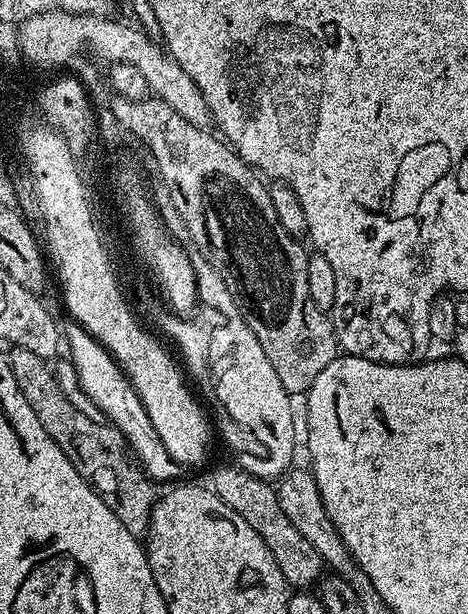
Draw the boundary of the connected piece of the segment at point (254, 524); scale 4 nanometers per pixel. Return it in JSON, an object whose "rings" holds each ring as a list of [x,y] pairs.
{"rings":[[[231,466],[231,468],[218,469],[212,476],[210,487],[218,498],[222,498],[222,502],[226,502],[226,506],[230,506],[230,510],[234,510],[234,514],[242,514],[242,518],[246,518],[246,522],[250,522],[250,526],[258,534],[258,538],[262,538],[262,542],[266,542],[266,546],[270,546],[270,554],[274,554],[284,575],[284,581],[288,585],[296,590],[304,590],[315,585],[321,579],[326,568],[322,557],[294,528],[290,519],[286,518],[285,511],[279,505],[277,489],[269,481],[260,480],[254,474]]]}

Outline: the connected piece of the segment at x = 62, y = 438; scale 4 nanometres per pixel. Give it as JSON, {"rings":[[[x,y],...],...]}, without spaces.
{"rings":[[[13,347],[11,351],[7,357],[10,370],[14,370],[14,382],[18,382],[22,398],[30,402],[30,410],[38,414],[42,430],[46,430],[46,434],[58,442],[58,450],[70,458],[74,470],[78,470],[85,482],[104,499],[106,506],[114,510],[114,518],[118,518],[118,522],[122,522],[130,534],[143,537],[147,533],[158,492],[152,489],[153,481],[141,468],[126,438],[112,424],[93,422],[69,403],[56,381],[53,365],[47,359],[34,354],[34,350]]]}

